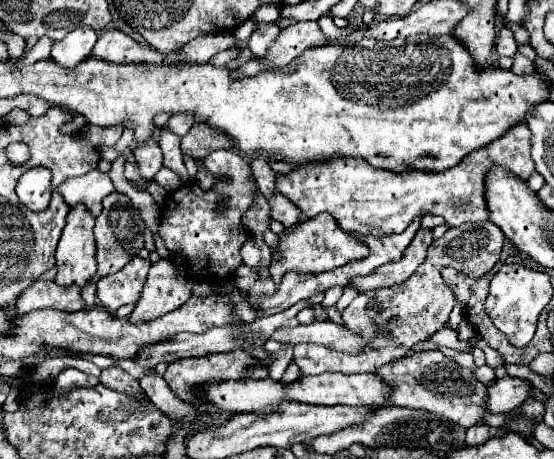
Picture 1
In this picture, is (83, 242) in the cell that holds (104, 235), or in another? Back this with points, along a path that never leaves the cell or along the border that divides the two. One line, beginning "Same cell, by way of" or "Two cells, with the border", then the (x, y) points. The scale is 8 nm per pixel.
Two cells, with the border (82, 288), (86, 287), (89, 279), (97, 271), (96, 241), (94, 238), (96, 218)

